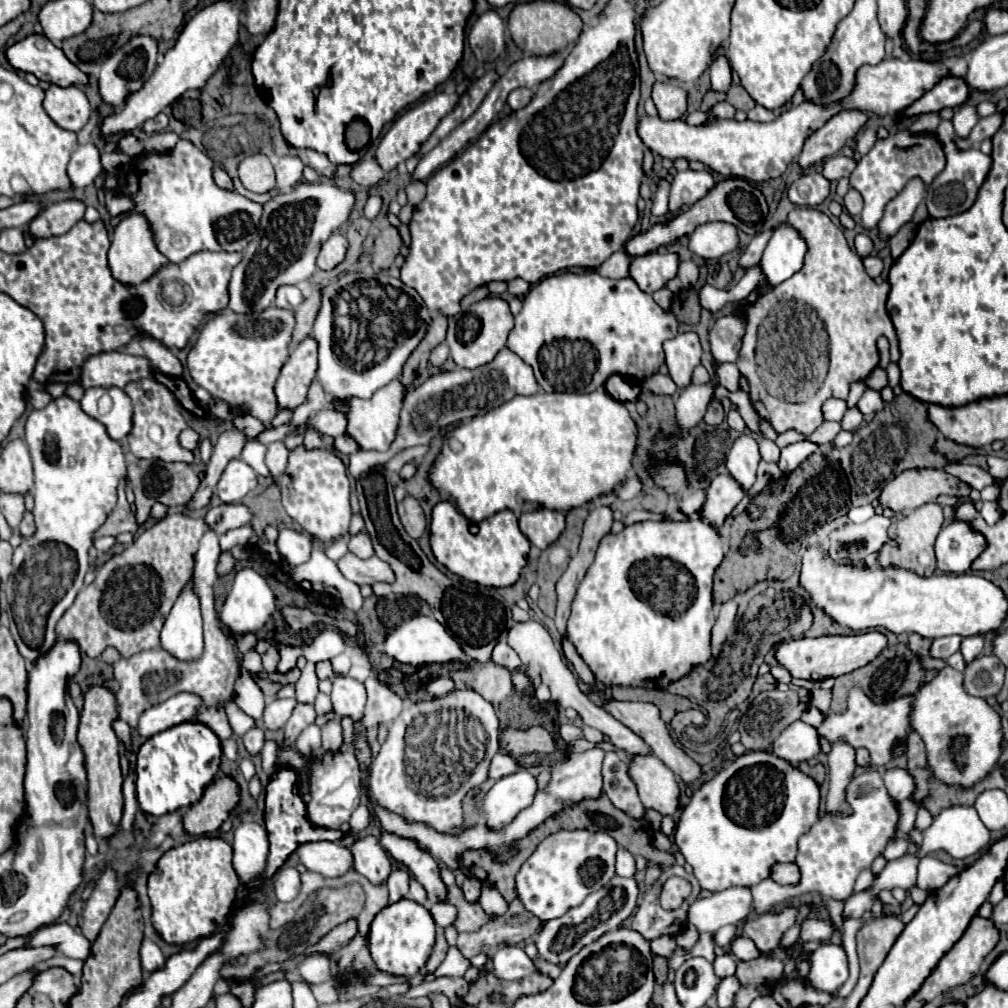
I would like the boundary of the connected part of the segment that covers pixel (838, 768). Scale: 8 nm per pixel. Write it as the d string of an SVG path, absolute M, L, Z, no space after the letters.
M842 740L832 742L832 750L828 754L828 772L830 772L830 792L826 798L826 808L830 812L848 812L848 804L844 804L844 788L856 770L854 762L856 750Z

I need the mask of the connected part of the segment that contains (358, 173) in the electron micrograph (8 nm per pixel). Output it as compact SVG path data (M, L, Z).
M372 158L372 160L360 160L352 166L352 180L358 182L360 186L376 186L382 178L384 178L384 170L380 168L380 164Z

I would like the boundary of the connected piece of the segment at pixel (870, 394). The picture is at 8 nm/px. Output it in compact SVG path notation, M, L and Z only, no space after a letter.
M866 390L866 392L862 394L862 398L858 400L856 408L858 408L862 414L874 414L874 412L878 412L880 408L884 408L884 402L882 402L882 398L880 398L880 392L876 392L876 390Z

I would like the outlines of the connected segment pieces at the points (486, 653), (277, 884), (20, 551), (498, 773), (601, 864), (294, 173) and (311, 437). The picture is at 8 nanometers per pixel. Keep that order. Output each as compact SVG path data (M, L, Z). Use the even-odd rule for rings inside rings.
M496 641L490 642L490 644L487 644L486 646L479 646L478 648L468 646L467 644L464 644L464 642L460 642L460 644L462 645L463 651L467 657L484 663L491 659L491 654Z
M288 868L286 872L278 872L272 880L274 894L282 902L290 902L300 892L300 874L294 868Z
M60 396L52 400L42 410L32 410L32 414L26 420L26 438L28 450L32 454L34 462L34 500L36 506L32 510L36 532L24 540L20 548L14 550L14 572L12 576L18 576L18 570L26 564L26 560L34 554L34 548L44 542L62 542L74 552L76 558L76 572L68 572L68 586L64 586L62 598L52 600L50 610L46 612L46 618L34 616L30 620L30 632L22 632L16 624L16 630L10 634L16 640L16 646L24 660L34 664L40 656L50 652L54 644L58 642L56 634L56 622L62 618L62 614L72 606L78 590L82 588L82 580L88 572L88 550L94 544L94 532L106 522L108 514L116 506L116 490L120 478L126 476L126 460L122 454L122 446L112 440L106 432L106 428L88 416L78 402L74 402L68 396ZM66 460L74 460L72 468L66 468ZM40 622L44 624L44 632L32 632L38 630Z
M498 752L492 762L490 762L490 768L488 768L488 778L494 778L494 780L500 780L502 776L508 776L512 772L516 772L520 766L516 762L516 758L512 758L510 754L502 754Z
M560 830L552 836L546 836L540 842L540 848L522 864L516 874L516 892L524 908L532 912L540 922L548 922L564 916L570 908L580 906L582 900L600 890L614 872L614 856L618 844L612 836L604 832L590 830Z
M294 156L280 158L280 162L274 166L276 186L282 190L292 190L302 182L302 170L304 170L304 164L300 158L294 158Z
M308 428L304 434L304 446L306 448L318 448L322 446L322 432L318 432L316 428Z

